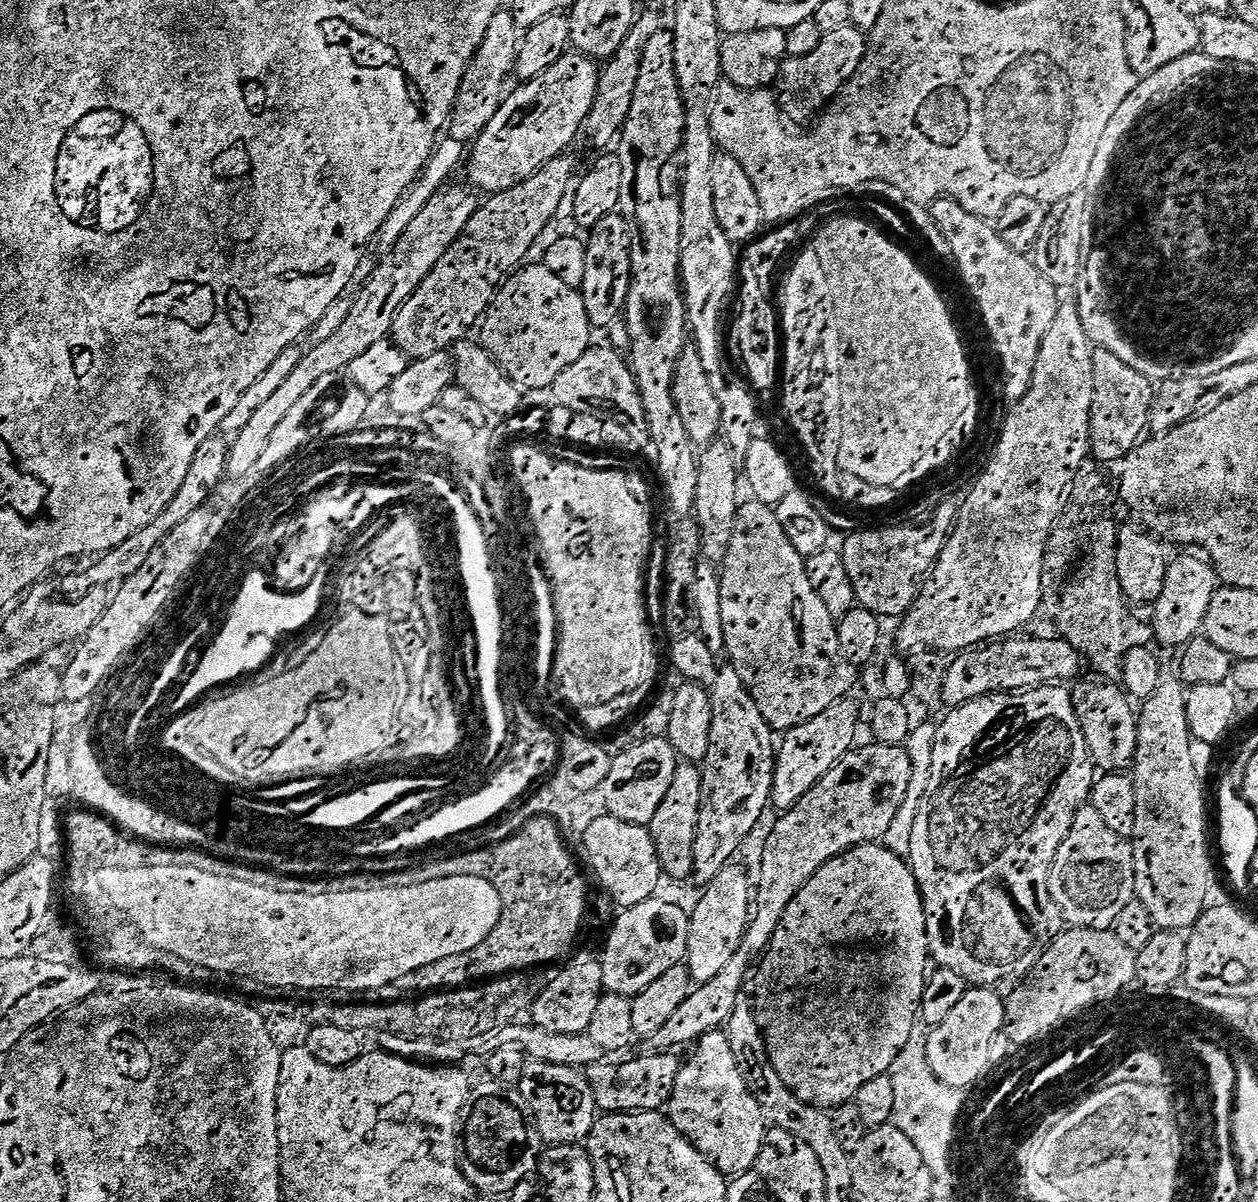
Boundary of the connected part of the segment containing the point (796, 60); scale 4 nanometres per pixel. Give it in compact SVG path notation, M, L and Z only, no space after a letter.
M845 26L833 32L823 33L818 46L814 46L810 54L788 56L779 65L775 91L778 93L781 113L789 121L808 120L811 116L819 117L858 71L864 60L866 36L852 27Z

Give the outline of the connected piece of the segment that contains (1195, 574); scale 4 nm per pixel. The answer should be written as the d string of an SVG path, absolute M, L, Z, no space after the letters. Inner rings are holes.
M1180 556L1167 565L1162 594L1154 605L1156 617L1152 620L1152 628L1156 631L1157 642L1168 648L1183 649L1195 636L1201 635L1206 610L1218 587L1216 569L1207 559L1196 556Z

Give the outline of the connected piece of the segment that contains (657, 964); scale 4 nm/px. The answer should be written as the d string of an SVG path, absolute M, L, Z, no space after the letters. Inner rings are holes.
M653 898L633 908L625 908L608 932L604 956L599 957L604 987L608 992L629 998L637 996L654 978L662 978L666 970L685 963L688 955L690 919L676 904Z

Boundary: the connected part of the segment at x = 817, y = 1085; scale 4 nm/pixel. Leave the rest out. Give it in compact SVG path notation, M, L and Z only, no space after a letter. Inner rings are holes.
M880 842L870 844L859 844L857 848L851 848L848 852L843 852L842 855L834 857L830 862L826 862L818 869L818 871L810 877L802 886L802 890L797 892L795 898L790 902L790 906L786 906L786 914L782 918L782 922L778 926L778 930L772 935L772 941L768 943L768 951L764 953L758 964L758 971L755 973L756 980L760 983L760 993L755 993L754 1007L758 1013L759 1019L762 1021L762 1031L764 1041L768 1047L768 1059L772 1068L782 1078L782 1082L786 1082L786 1086L793 1092L797 1098L804 1100L807 1104L815 1104L818 1108L831 1110L838 1104L846 1104L855 1101L855 1098L862 1086L870 1082L871 1079L891 1073L892 1063L897 1054L902 1050L902 1046L906 1046L906 1038L910 1038L910 1034L914 1031L915 1020L918 1020L918 1009L920 1000L924 996L924 986L926 983L926 973L929 971L930 957L928 954L928 939L926 938L926 922L924 921L924 903L920 900L920 887L916 885L916 879L911 868L903 859L900 860L888 848L883 848L885 845Z

